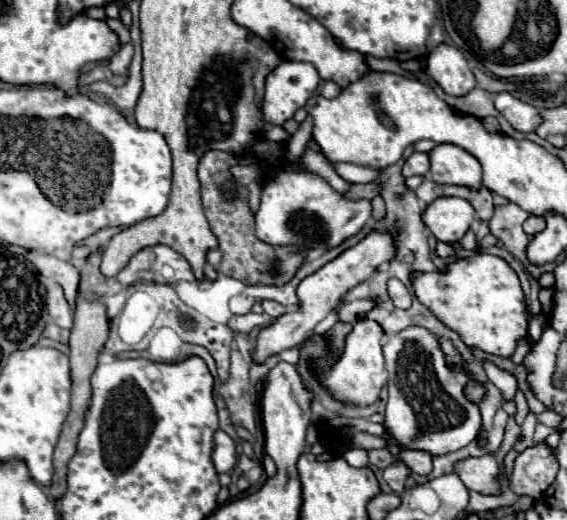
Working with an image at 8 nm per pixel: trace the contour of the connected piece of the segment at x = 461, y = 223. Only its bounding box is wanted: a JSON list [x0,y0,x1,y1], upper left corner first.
[423,197,475,243]

